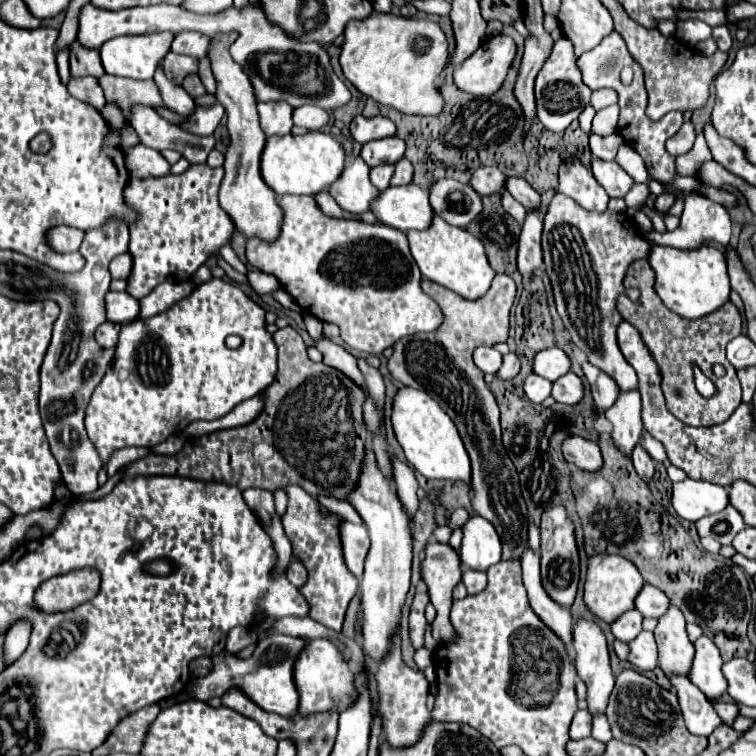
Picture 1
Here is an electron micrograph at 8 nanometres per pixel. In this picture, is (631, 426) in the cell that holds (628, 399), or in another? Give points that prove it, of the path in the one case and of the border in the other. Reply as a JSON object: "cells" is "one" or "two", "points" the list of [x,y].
{"cells":"one","points":[[628,413]]}

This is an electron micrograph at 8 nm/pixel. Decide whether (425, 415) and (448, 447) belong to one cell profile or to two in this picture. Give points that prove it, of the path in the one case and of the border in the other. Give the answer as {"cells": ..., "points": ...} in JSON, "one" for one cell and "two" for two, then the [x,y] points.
{"cells":"one","points":[[427,436]]}

